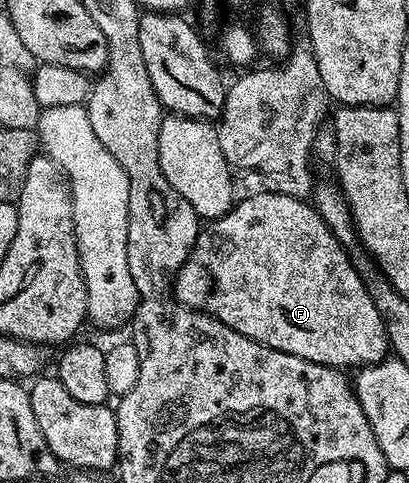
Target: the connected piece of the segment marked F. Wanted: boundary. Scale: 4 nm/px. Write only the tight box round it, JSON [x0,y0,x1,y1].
[171,193,390,369]

